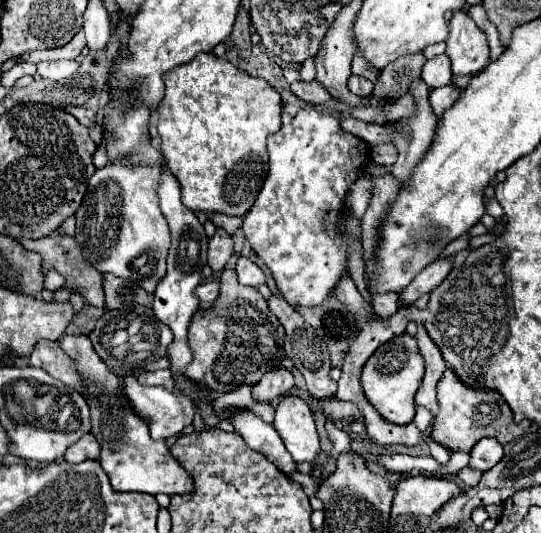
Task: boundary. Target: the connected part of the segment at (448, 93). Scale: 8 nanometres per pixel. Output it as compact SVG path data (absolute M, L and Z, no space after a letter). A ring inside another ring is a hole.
M449 84L449 86L441 86L441 88L435 88L431 90L431 106L433 106L433 112L437 112L437 116L443 114L445 108L449 108L457 98L459 98L461 90L455 86L455 84Z

